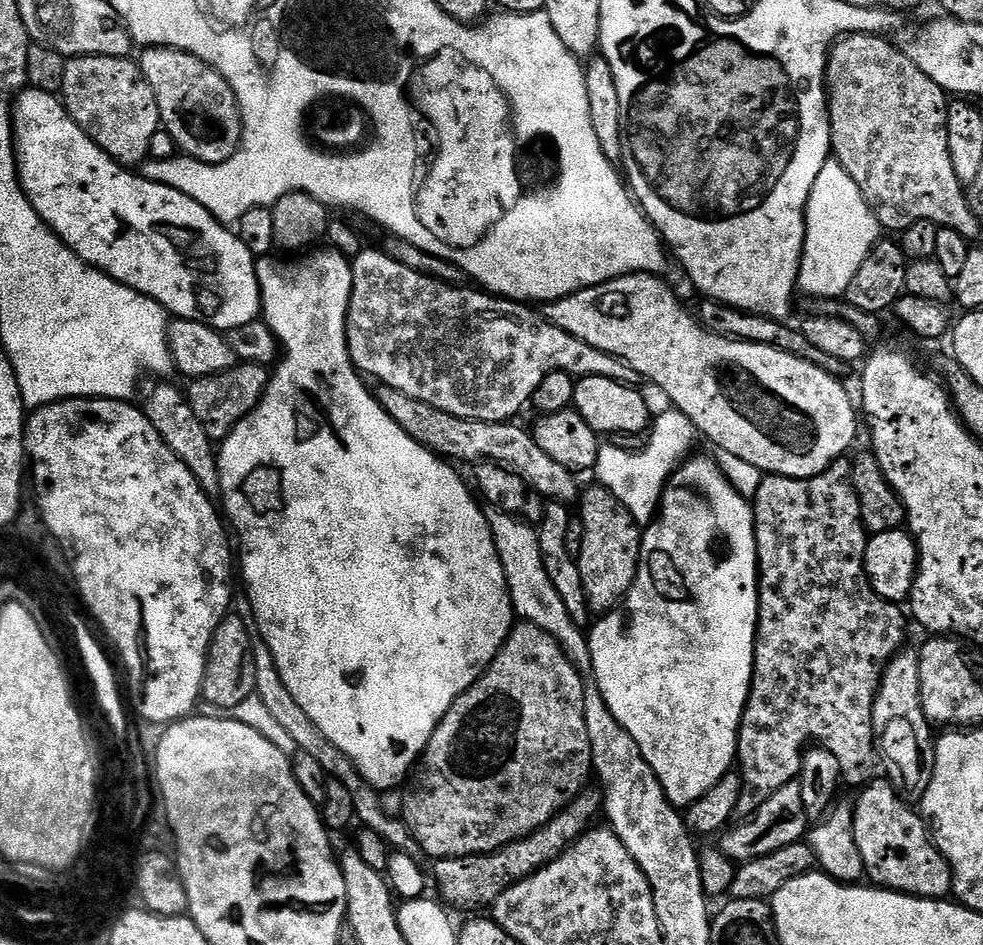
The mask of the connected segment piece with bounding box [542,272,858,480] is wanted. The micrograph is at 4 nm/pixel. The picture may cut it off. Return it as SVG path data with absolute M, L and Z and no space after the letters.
M633 272L630 276L619 276L613 280L607 280L601 284L595 284L589 288L583 288L577 292L571 292L569 296L563 296L557 300L549 300L543 305L542 315L544 319L549 320L558 330L566 330L574 338L602 350L606 354L616 356L629 364L641 381L653 384L656 388L664 391L664 396L669 400L671 407L675 411L686 414L689 424L693 424L697 433L704 436L712 443L712 446L726 450L730 454L735 454L737 458L742 458L742 462L750 462L750 466L758 466L761 474L771 474L774 476L789 476L790 478L810 478L817 476L832 465L836 460L845 455L844 452L856 440L856 416L858 420L858 408L852 405L852 400L848 397L848 392L843 388L841 381L832 376L826 370L814 366L809 360L800 360L794 354L783 352L770 346L762 346L754 342L742 342L741 340L732 340L729 336L719 336L713 332L707 332L703 324L696 319L691 311L688 312L680 305L680 300L660 281L661 277L656 274L646 272Z

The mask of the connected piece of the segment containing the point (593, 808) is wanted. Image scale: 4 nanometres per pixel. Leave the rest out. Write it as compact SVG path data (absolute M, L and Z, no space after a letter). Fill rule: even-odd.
M585 790L574 797L557 816L550 818L548 824L541 826L537 832L531 832L525 840L515 840L513 844L499 848L496 852L436 860L430 872L434 877L434 888L440 891L439 899L452 910L455 908L491 909L496 899L506 890L510 890L510 886L530 878L535 872L557 860L583 832L593 827L595 820L592 819L596 815L599 817L601 812L601 793L596 790L593 792Z

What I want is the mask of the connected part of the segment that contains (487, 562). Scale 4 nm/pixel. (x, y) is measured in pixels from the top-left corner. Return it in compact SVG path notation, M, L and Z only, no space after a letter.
M312 250L307 254L301 255L304 256L301 260L275 260L275 255L272 254L257 259L256 277L260 283L262 318L268 323L276 339L279 340L282 355L275 365L274 371L271 373L268 381L268 389L264 391L264 396L261 398L259 406L245 420L238 422L238 426L234 426L232 433L219 445L219 499L221 501L224 500L222 512L226 517L227 523L230 525L231 531L234 533L235 543L238 545L238 572L239 575L240 572L244 575L245 589L243 588L243 591L246 593L250 606L254 610L257 630L260 632L266 646L270 648L271 654L273 654L274 662L278 666L278 674L282 674L282 682L286 682L286 690L290 690L290 695L298 701L298 706L302 706L302 711L316 723L318 730L322 730L322 734L326 734L326 738L330 738L330 742L334 742L334 746L338 746L338 750L342 750L342 754L346 754L350 758L350 762L354 762L354 766L362 774L362 778L366 778L366 782L370 787L377 790L385 790L384 788L396 788L400 783L401 787L405 783L406 777L413 771L414 765L419 761L420 756L424 753L424 748L430 742L434 730L442 722L442 718L450 710L452 703L466 689L474 686L477 678L491 666L494 658L508 640L508 636L517 623L518 617L514 609L512 609L512 595L508 589L506 574L502 570L502 562L498 558L498 550L494 546L494 538L488 525L488 512L485 509L480 509L481 501L474 495L471 487L468 489L464 485L463 478L451 468L451 466L453 467L451 463L445 462L437 453L425 448L423 444L419 444L414 437L406 434L406 430L402 430L402 426L398 426L398 422L394 422L394 418L390 418L390 414L386 414L386 410L380 405L380 401L376 399L370 388L368 392L367 386L363 384L365 381L362 379L361 373L357 372L356 367L352 364L350 350L348 349L348 339L346 338L348 303L350 302L350 294L352 293L352 265L349 257L335 250L327 250L328 252L316 251L320 250Z

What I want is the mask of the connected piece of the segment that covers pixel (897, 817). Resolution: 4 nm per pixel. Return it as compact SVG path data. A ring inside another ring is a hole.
M873 779L863 785L861 792L864 793L854 800L852 817L854 842L858 842L858 854L862 854L865 877L892 892L923 896L926 900L945 899L952 892L952 871L936 849L924 817L893 790L887 779Z

